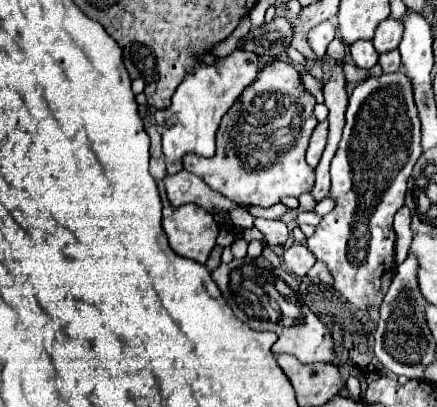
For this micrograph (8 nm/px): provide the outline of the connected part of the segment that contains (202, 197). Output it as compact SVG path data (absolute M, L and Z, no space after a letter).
M181 171L177 175L167 175L165 191L167 191L167 197L173 207L181 207L185 203L195 203L211 213L229 211L233 207L243 207L245 211L249 209L249 205L233 203L231 199L225 199L225 195L209 189L197 175L189 173L189 171Z

